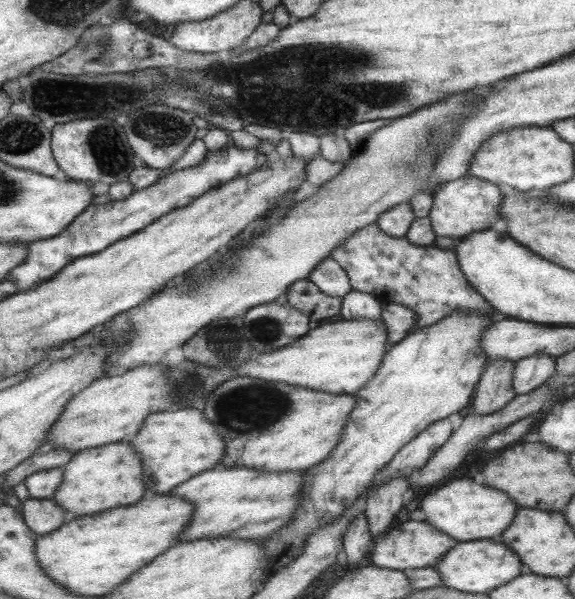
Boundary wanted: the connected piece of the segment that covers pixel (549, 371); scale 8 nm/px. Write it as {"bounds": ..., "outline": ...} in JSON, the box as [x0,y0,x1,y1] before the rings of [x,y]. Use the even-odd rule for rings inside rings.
{"bounds":[512,354,555,395],"outline":[[[534,354],[514,363],[512,386],[516,395],[529,394],[542,386],[555,372],[555,358]]]}

